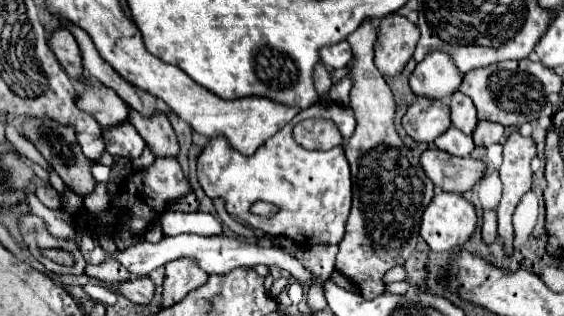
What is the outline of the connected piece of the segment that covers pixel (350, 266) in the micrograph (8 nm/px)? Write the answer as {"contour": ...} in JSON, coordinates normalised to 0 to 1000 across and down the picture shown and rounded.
{"contour":[[[645,66],[613,130],[624,149],[617,225],[624,250],[621,339],[635,396],[628,427],[610,446],[610,478],[624,535],[628,636],[613,699],[613,744],[603,763],[596,858],[628,889],[642,940],[663,946],[681,921],[681,864],[713,839],[734,794],[748,674],[770,623],[770,579],[752,554],[745,516],[730,503],[727,472],[709,446],[699,408],[699,307],[663,206],[663,73]]]}

